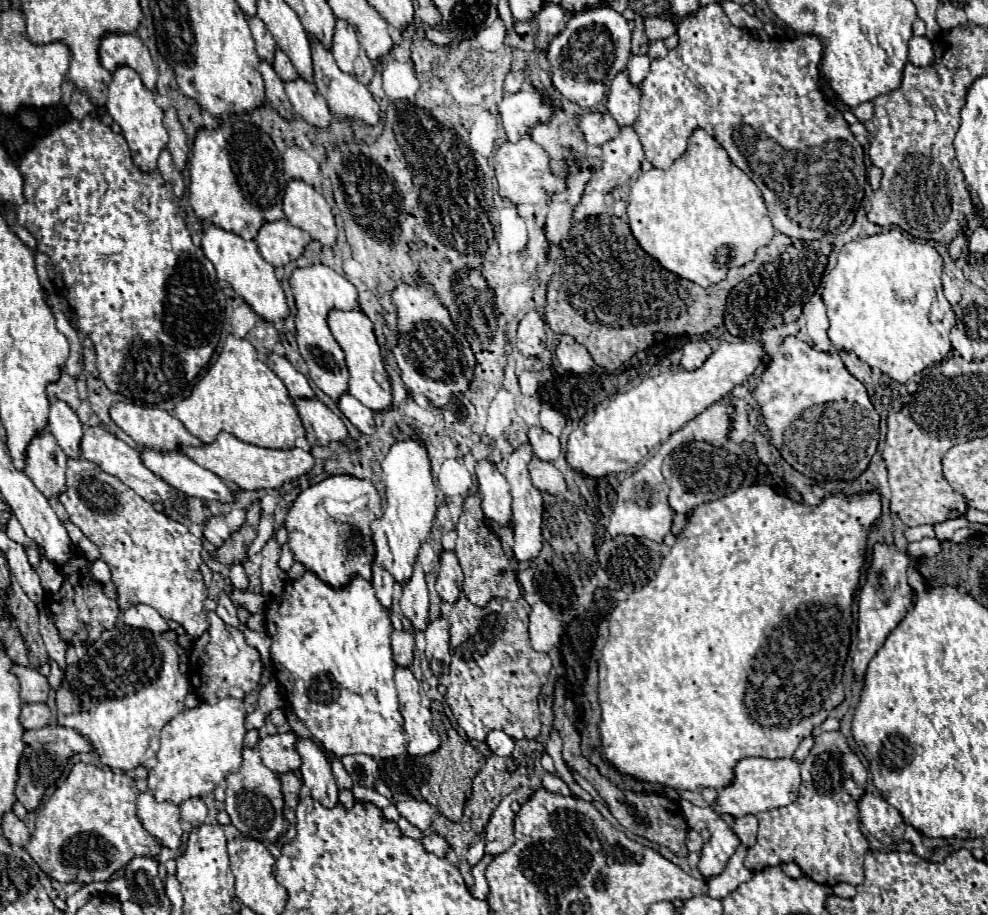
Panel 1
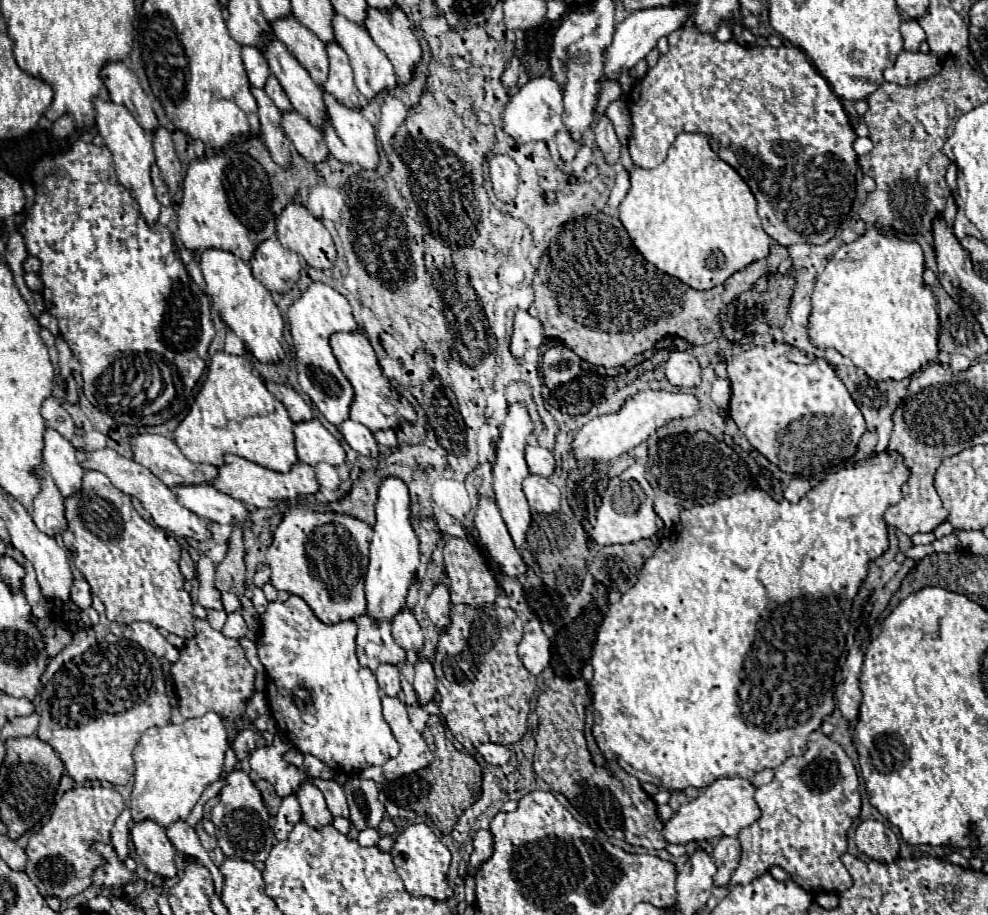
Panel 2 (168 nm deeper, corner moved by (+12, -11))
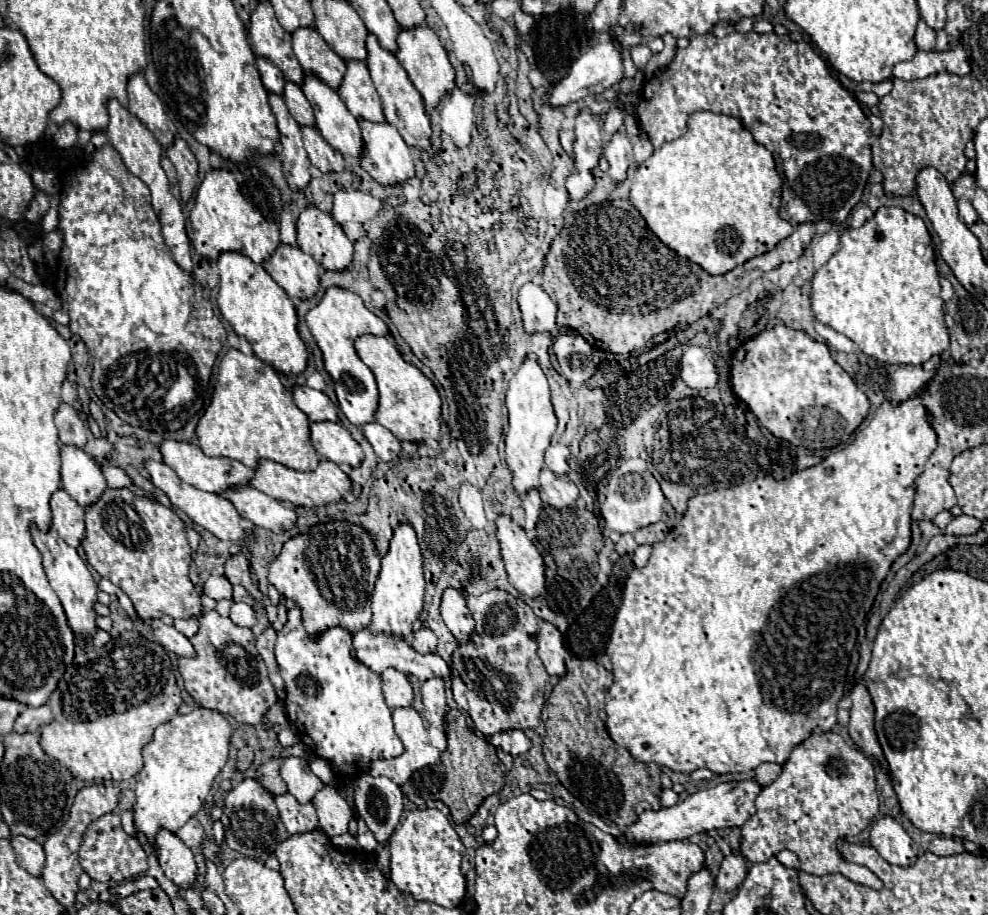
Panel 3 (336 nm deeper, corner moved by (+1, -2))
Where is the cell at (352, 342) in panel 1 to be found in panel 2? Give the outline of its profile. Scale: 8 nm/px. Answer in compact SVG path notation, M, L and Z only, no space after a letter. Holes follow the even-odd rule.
M354 332L354 334L334 334L330 338L330 346L334 350L334 356L342 368L342 372L346 374L346 378L352 382L354 386L354 402L350 408L350 418L354 422L364 424L368 430L378 432L378 430L396 430L402 428L402 424L414 424L416 422L416 412L412 408L412 404L398 392L394 392L392 384L388 382L388 378L382 374L382 368L378 364L376 352L370 346L368 338L362 332Z

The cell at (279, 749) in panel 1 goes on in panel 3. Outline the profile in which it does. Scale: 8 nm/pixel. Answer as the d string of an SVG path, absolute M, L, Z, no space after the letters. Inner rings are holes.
M285 757L281 765L281 779L285 781L289 793L299 801L307 803L313 795L323 789L325 785L313 775L309 763L301 757Z

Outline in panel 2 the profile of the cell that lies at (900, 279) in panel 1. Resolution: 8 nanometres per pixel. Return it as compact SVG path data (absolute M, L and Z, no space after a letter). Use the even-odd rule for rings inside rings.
M870 228L862 236L858 236L854 242L842 244L834 252L834 256L830 258L826 270L822 270L816 278L816 286L814 286L814 292L812 292L812 314L808 318L808 334L810 334L812 344L818 346L818 348L838 350L842 356L850 358L854 362L854 366L862 368L872 380L888 380L888 378L890 380L904 380L904 378L910 378L924 364L934 362L936 356L938 356L938 346L936 346L938 344L938 312L936 312L936 302L934 302L932 290L926 288L926 284L924 284L922 272L924 272L924 254L922 254L922 248L920 248L918 242L906 242L906 240L900 240L898 236L886 236L880 230Z

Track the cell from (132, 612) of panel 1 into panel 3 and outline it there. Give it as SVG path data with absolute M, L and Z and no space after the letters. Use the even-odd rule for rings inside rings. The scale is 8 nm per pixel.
M153 619L151 621L151 629L153 629L153 635L155 639L167 649L167 651L173 651L177 653L179 657L193 657L195 655L195 649L191 645L191 641L179 633L173 625L165 625L161 619Z

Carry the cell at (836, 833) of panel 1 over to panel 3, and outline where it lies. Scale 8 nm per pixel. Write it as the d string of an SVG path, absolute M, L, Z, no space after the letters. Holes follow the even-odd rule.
M827 731L823 735L811 735L807 741L797 745L787 763L783 765L781 775L765 785L755 799L757 813L741 827L741 853L749 863L765 863L775 857L779 851L789 849L799 857L799 869L811 875L827 875L827 873L841 873L847 879L881 889L881 881L863 865L847 861L839 849L837 841L861 833L871 819L879 813L879 799L875 791L875 773L871 761L857 749L843 741L843 737L835 731Z

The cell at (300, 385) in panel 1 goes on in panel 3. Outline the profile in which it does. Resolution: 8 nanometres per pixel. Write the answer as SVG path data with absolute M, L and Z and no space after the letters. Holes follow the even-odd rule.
M307 385L293 387L295 405L309 417L309 421L339 421L337 409L323 391L315 391Z

